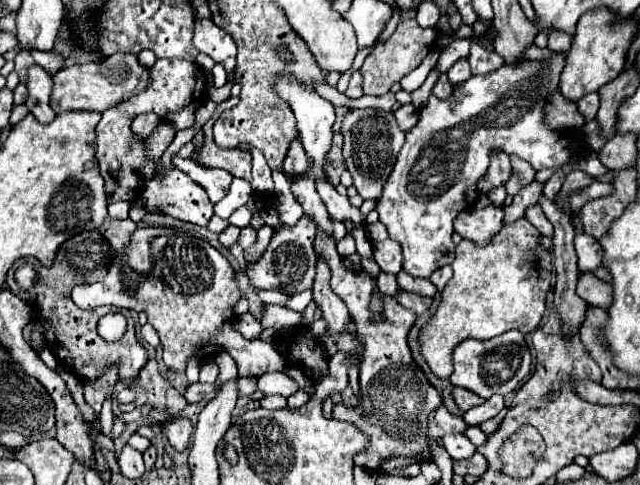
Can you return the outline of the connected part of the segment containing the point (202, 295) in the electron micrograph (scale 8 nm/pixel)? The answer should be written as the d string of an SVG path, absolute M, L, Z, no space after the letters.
M138 227L132 235L128 251L116 253L116 259L112 261L104 281L74 287L72 299L82 309L114 305L146 311L148 323L160 335L164 363L174 373L186 373L188 361L192 357L208 361L210 357L226 351L238 363L240 377L260 377L268 372L283 372L309 396L314 394L314 383L302 373L298 365L286 363L276 349L270 349L270 343L248 341L242 337L234 319L234 307L242 299L234 267L208 241L196 239L180 229Z

